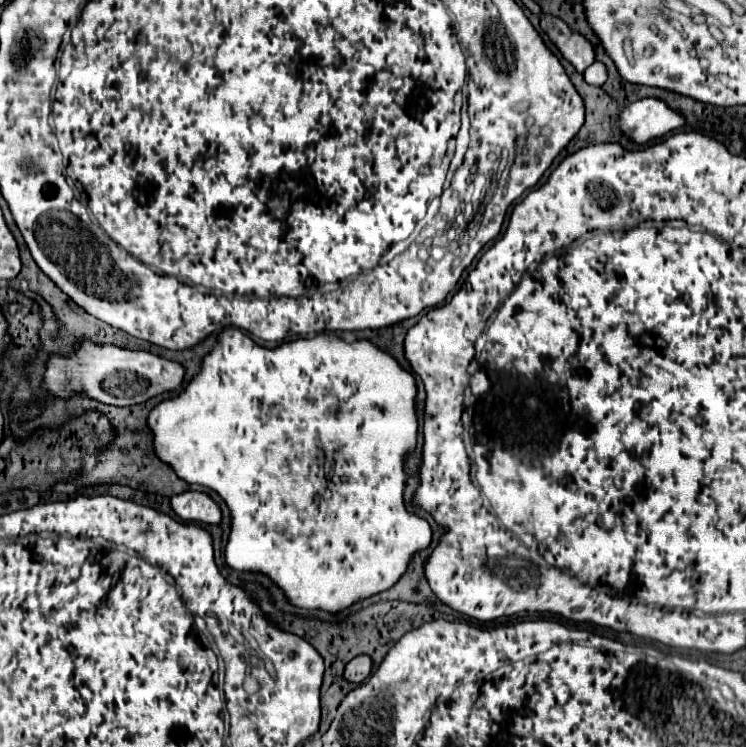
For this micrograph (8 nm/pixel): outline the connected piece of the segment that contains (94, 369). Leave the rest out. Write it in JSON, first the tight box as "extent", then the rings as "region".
{"extent":[45,342,185,406],"region":[[[83,342],[71,356],[51,356],[45,372],[45,388],[51,394],[67,398],[71,392],[83,388],[91,398],[115,406],[133,406],[147,402],[149,398],[177,390],[183,380],[185,368],[179,362],[171,362],[143,350],[135,352],[109,344],[97,346],[91,342]]]}

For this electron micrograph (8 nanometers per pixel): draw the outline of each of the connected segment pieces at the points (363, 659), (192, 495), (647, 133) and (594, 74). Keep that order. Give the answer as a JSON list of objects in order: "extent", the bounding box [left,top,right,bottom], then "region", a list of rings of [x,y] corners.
[{"extent":[345,654,371,684],"region":[[[359,654],[345,666],[345,678],[353,684],[361,684],[371,674],[371,666],[371,658],[367,654]]]},{"extent":[171,492,221,524],"region":[[[183,492],[171,498],[171,508],[175,514],[187,522],[203,522],[203,524],[219,524],[221,508],[219,504],[205,492]]]},{"extent":[619,98,685,144],"region":[[[643,98],[625,106],[619,114],[621,130],[637,144],[661,138],[685,124],[685,118],[659,98]]]},{"extent":[585,60,607,86],"region":[[[595,60],[587,70],[585,70],[585,82],[589,84],[595,84],[595,86],[601,86],[605,80],[607,80],[607,66],[599,60]]]}]

